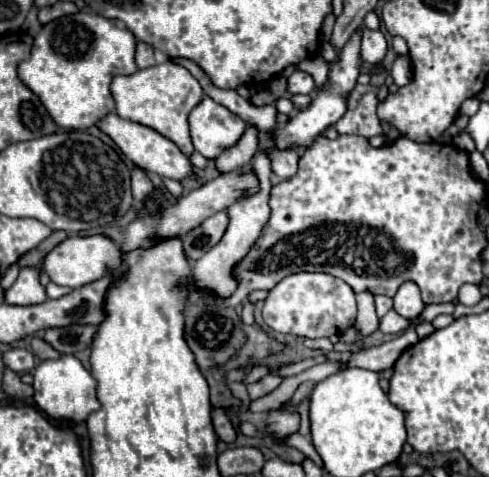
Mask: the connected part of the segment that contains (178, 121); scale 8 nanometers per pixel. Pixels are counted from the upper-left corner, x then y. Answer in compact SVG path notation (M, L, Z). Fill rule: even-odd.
M167 60L163 64L157 64L157 66L151 66L145 70L137 70L135 74L129 74L129 76L117 76L111 82L111 94L117 104L115 112L121 118L157 130L165 138L173 140L183 150L183 154L191 156L193 142L189 136L187 116L201 102L203 88L189 74L187 68Z

